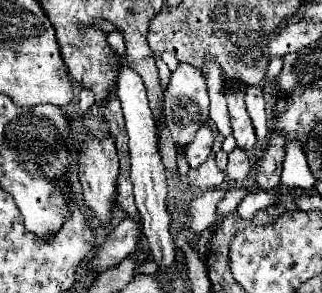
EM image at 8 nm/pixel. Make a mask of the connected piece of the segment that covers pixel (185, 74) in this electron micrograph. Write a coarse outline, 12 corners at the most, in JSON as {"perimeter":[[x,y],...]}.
{"perimeter":[[180,63],[164,93],[174,147],[184,155],[208,121],[206,79]]}

